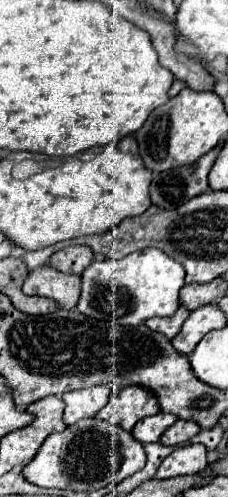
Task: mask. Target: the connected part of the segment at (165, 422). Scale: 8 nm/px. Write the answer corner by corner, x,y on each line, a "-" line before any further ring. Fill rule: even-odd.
157,413
151,417
145,417
143,421
139,421
133,427
133,435
137,441
141,443
151,443
151,441
159,441
159,437
163,435
163,431
173,425
177,421
175,415
171,413

